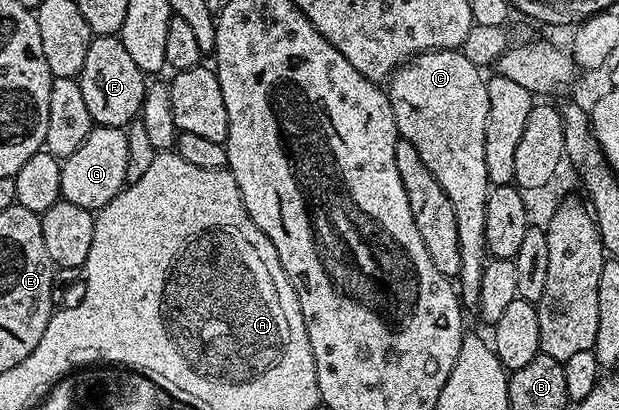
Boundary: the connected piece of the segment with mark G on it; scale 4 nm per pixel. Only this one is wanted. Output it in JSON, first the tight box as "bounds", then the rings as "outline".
{"bounds":[61,125,131,211],"outline":[[[95,125],[91,134],[73,151],[73,155],[61,161],[62,200],[77,203],[77,207],[85,207],[98,211],[128,184],[127,168],[131,165],[131,145],[127,142],[123,129],[114,129],[108,125]]]}

